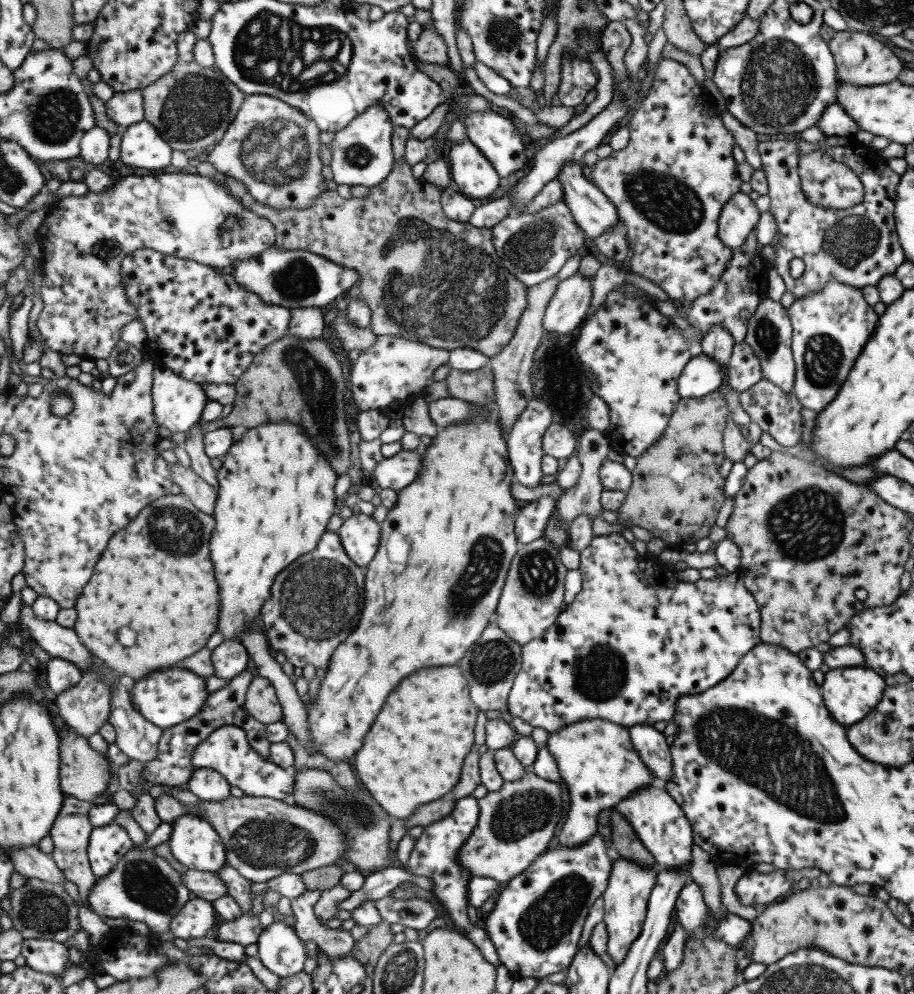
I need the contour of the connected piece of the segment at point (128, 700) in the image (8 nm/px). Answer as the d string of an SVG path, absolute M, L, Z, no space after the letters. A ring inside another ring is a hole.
M119 680L113 695L110 724L115 728L115 744L129 758L151 762L160 754L160 741L164 729L149 722L133 705L131 686Z

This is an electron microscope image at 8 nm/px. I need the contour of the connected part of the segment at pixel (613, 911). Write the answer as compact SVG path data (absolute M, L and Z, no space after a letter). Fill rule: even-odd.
M621 856L614 862L608 880L608 888L601 894L603 899L602 923L605 925L608 934L606 953L613 960L615 966L619 966L642 929L647 897L656 881L658 871L624 859Z

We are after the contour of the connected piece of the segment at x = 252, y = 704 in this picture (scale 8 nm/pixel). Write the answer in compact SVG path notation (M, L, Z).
M257 676L253 680L247 692L246 708L251 716L266 726L284 718L284 708L277 695L277 688L267 678Z

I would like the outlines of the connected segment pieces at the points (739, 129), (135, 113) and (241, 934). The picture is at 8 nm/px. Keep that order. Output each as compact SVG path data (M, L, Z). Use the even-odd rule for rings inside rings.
M725 110L721 111L722 125L732 134L734 143L739 146L744 154L744 161L754 170L761 168L760 156L757 150L757 133L743 126Z
M139 90L115 93L115 96L106 102L106 109L109 118L125 129L146 117L142 91Z
M265 894L253 897L251 914L242 914L237 920L220 920L217 927L217 939L225 942L237 942L247 946L256 943L263 928L259 925L258 916L264 910Z

